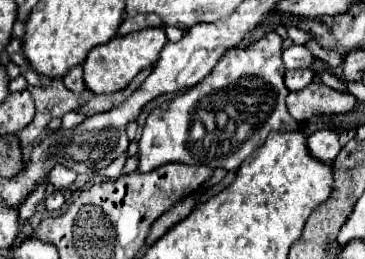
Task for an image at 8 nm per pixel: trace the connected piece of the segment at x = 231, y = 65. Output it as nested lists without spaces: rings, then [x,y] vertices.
[[[266,33],[260,41],[248,45],[248,47],[234,47],[230,49],[216,69],[200,81],[200,85],[192,87],[186,93],[176,95],[172,101],[162,103],[158,109],[154,109],[144,125],[142,137],[138,141],[138,171],[148,173],[152,169],[158,169],[166,163],[184,163],[184,165],[208,165],[212,169],[226,169],[236,171],[242,161],[258,149],[268,133],[292,133],[298,129],[298,123],[286,109],[286,95],[288,89],[284,85],[284,63],[282,63],[282,39],[278,33]]]

